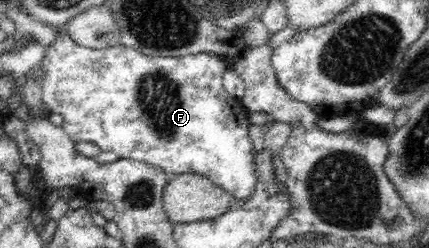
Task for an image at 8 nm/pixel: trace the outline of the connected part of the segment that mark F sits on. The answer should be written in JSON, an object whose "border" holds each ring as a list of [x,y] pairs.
{"border":[[[59,30],[55,35],[52,44],[49,44],[43,51],[41,89],[44,104],[48,105],[49,111],[54,114],[61,114],[63,117],[63,129],[66,134],[76,142],[92,142],[100,148],[101,152],[114,152],[118,159],[130,159],[137,162],[144,162],[157,169],[161,169],[168,177],[180,174],[198,174],[204,176],[212,183],[220,186],[220,189],[230,195],[235,200],[248,201],[253,196],[257,184],[257,177],[254,171],[255,151],[252,141],[249,139],[249,111],[241,99],[230,96],[225,92],[223,76],[228,72],[226,64],[214,54],[200,53],[187,54],[173,57],[172,55],[146,55],[138,50],[127,46],[116,44],[102,48],[100,50],[86,48],[76,44],[72,37],[64,30]]]}

